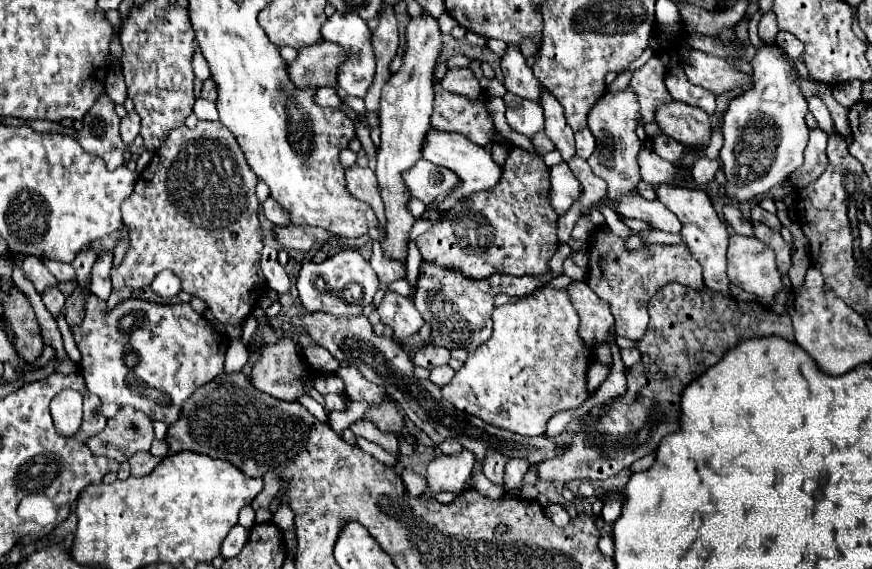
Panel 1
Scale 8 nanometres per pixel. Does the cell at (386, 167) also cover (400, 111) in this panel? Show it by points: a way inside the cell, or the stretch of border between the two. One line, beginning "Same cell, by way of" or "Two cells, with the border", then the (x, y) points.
Same cell, by way of (412, 148), (416, 119)

